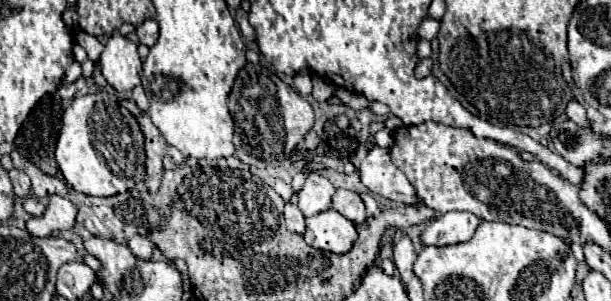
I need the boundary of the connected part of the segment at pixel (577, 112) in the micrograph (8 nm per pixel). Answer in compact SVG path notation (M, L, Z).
M570 101L568 103L568 107L566 107L566 115L568 115L568 119L570 121L574 121L578 127L582 127L582 129L590 129L590 123L588 123L588 119L586 119L586 109L578 103L578 101Z

